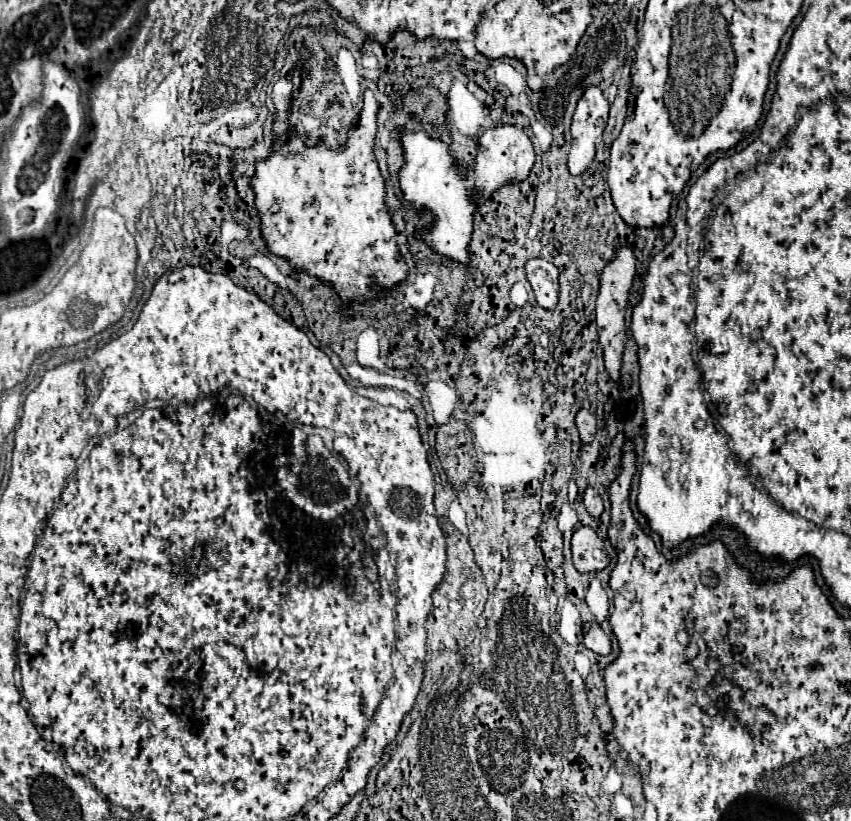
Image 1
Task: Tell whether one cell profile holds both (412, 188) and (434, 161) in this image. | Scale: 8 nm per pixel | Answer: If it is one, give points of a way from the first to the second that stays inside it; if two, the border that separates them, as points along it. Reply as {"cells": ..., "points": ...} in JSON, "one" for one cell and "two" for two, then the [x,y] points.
{"cells":"one","points":[[429,179]]}

